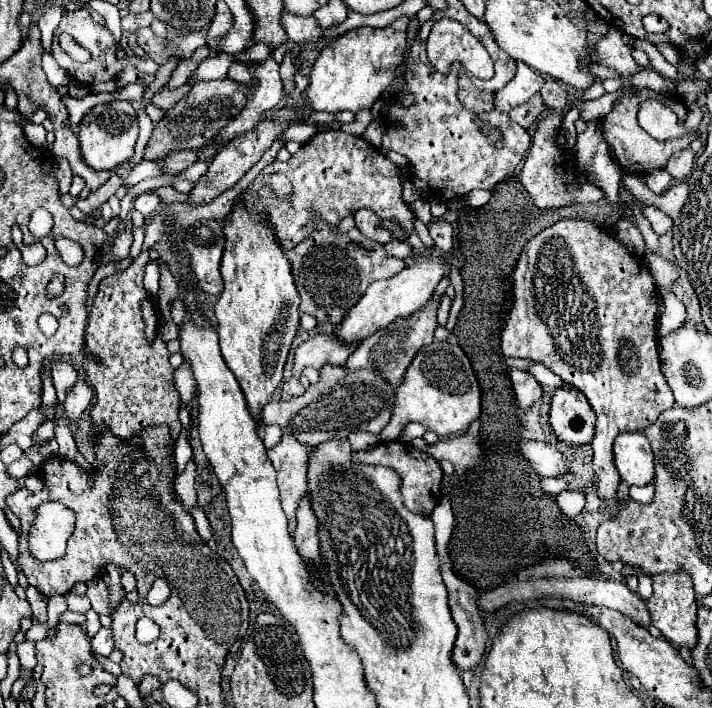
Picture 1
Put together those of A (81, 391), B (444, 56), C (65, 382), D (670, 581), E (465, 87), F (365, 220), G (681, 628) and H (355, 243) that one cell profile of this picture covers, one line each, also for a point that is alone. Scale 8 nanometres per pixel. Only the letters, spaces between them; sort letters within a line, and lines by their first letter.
A
B
C
D G
E
F
H

